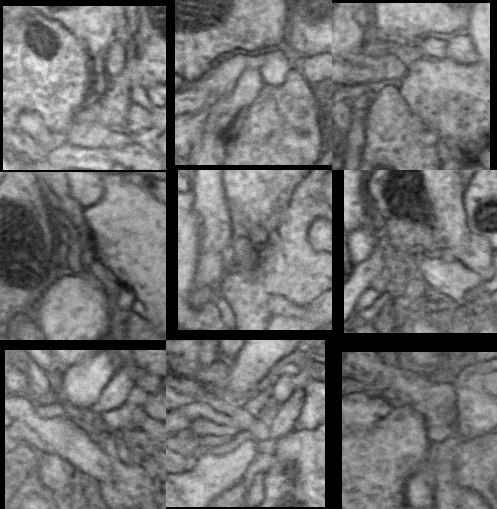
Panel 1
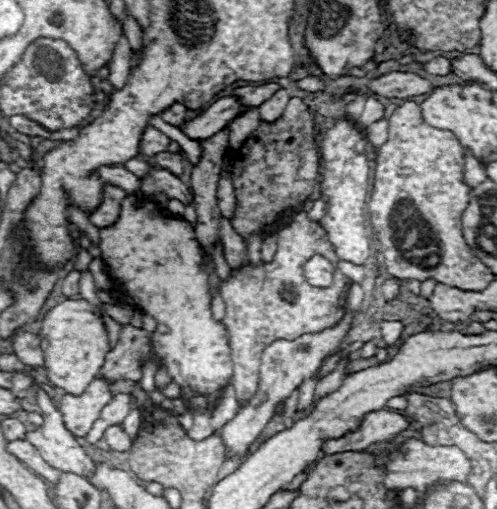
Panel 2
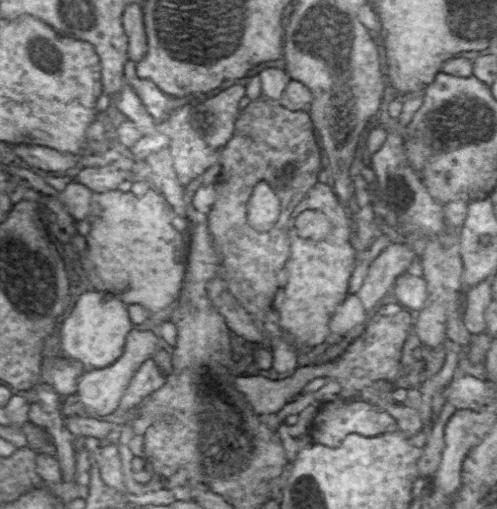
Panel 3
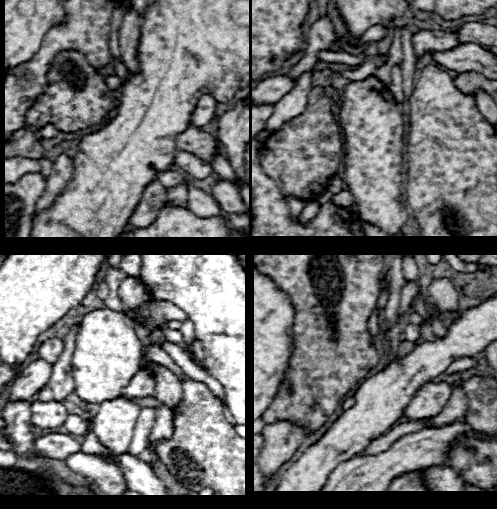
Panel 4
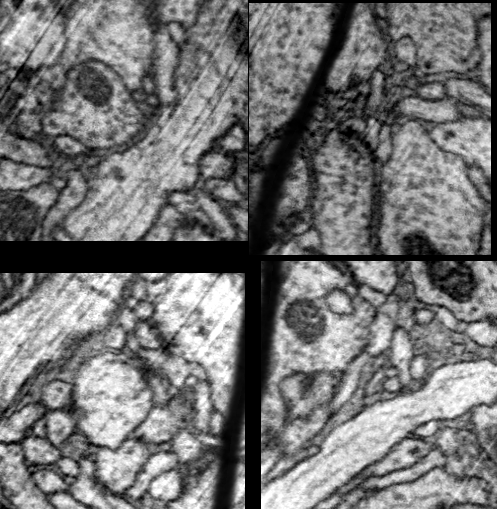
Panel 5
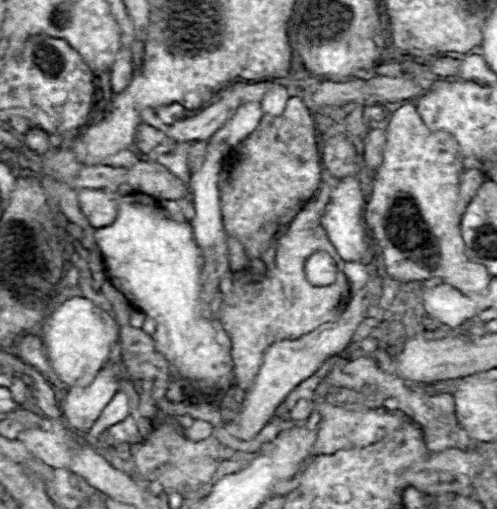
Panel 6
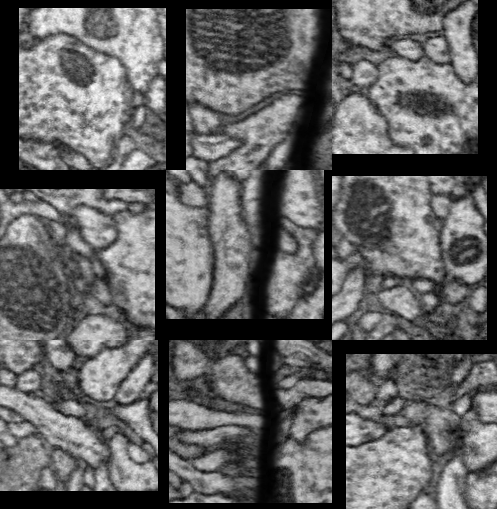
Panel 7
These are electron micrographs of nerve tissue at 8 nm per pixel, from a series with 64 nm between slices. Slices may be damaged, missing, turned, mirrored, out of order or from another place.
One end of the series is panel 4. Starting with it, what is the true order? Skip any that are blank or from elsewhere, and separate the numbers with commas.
4, 5, 2, 6, 1, 7, 3

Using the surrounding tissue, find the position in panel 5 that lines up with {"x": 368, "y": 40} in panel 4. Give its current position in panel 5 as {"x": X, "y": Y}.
{"x": 350, "y": 86}

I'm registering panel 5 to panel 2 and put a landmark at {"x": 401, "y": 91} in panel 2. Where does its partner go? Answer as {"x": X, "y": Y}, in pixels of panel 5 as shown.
{"x": 402, "y": 116}

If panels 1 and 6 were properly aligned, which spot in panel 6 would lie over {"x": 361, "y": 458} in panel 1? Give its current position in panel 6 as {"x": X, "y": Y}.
{"x": 361, "y": 469}

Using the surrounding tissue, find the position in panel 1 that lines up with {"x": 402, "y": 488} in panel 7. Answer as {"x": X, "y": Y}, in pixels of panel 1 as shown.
{"x": 404, "y": 466}

